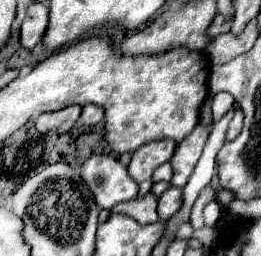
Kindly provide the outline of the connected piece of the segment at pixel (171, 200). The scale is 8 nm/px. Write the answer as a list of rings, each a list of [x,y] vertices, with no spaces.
[[[170,187],[162,193],[162,197],[158,199],[158,215],[162,221],[168,221],[168,217],[172,217],[182,205],[182,191],[176,187]]]

